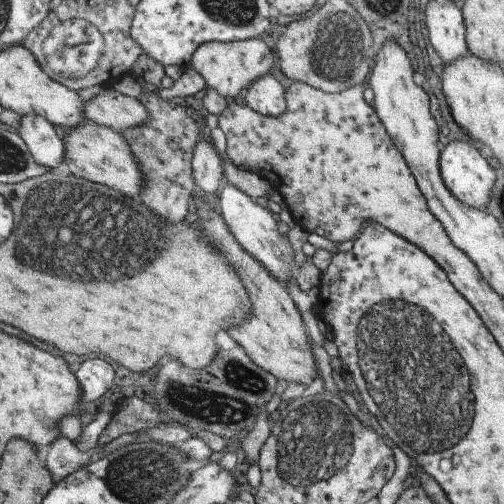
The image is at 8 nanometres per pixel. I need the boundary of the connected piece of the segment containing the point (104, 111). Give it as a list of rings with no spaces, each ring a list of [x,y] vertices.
[[[112,87],[104,89],[104,92],[86,102],[86,118],[122,134],[149,121],[148,107],[138,97],[121,94]]]

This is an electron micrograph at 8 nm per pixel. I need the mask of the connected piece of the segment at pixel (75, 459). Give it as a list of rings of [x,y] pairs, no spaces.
[[[64,435],[58,441],[54,441],[50,446],[46,462],[57,484],[72,473],[78,472],[82,467],[94,462],[98,458],[94,454],[98,454],[102,446],[99,443],[94,449],[82,452],[69,436]]]

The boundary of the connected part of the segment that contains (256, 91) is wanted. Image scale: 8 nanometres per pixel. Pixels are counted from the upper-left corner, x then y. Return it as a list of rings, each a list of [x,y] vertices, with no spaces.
[[[270,72],[248,88],[247,104],[266,116],[279,117],[287,113],[289,104],[284,84]]]

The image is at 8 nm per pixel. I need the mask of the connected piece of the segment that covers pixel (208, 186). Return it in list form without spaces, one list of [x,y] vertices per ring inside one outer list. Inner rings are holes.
[[[202,140],[195,150],[193,162],[198,187],[205,192],[220,194],[226,183],[224,157],[214,142]]]

